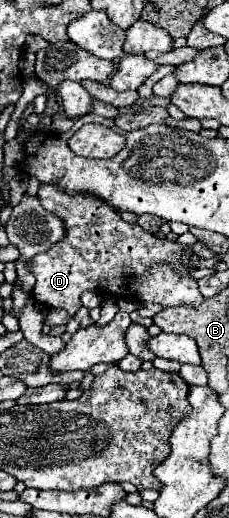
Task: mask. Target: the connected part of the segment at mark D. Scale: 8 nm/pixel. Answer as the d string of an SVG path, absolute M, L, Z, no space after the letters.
M41 184L37 192L41 204L45 210L57 214L67 228L67 236L51 246L47 252L37 254L31 258L31 272L37 278L37 284L33 286L33 296L37 302L49 306L49 308L65 308L69 316L73 316L81 308L81 294L87 290L99 290L99 292L109 292L117 296L131 296L141 302L157 302L161 306L195 306L203 302L203 296L199 294L197 280L189 276L179 276L175 272L177 266L185 266L179 262L181 256L189 254L191 250L187 246L181 246L179 242L171 240L159 240L157 236L145 232L137 224L125 222L117 210L113 210L105 200L101 200L95 194L67 194L57 184Z

